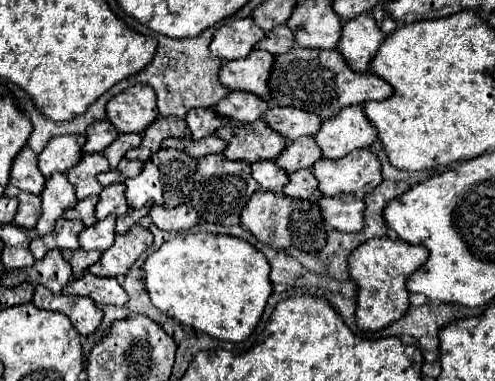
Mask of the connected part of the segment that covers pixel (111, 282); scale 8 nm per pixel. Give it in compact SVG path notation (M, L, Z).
M85 272L85 276L79 280L71 280L63 288L63 294L87 296L97 306L103 306L103 304L123 306L127 302L127 294L115 278L99 278L99 276L93 276L91 272Z

